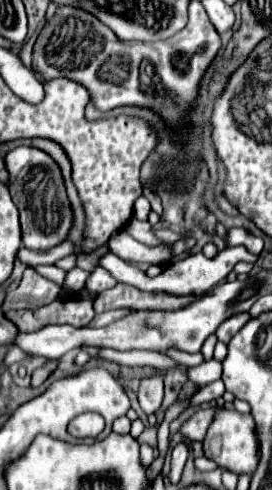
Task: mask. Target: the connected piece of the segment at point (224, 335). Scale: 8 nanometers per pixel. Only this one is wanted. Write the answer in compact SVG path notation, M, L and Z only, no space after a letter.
M241 312L241 314L237 314L237 316L231 316L231 318L227 318L219 328L217 328L217 338L221 340L221 342L229 342L231 338L233 338L233 334L235 332L239 332L245 324L247 324L247 320L249 320L251 316L249 316L249 312Z

